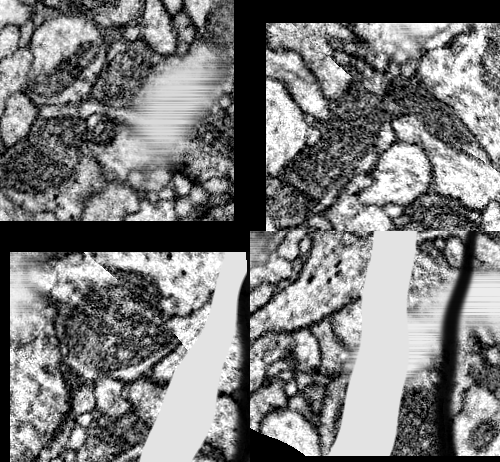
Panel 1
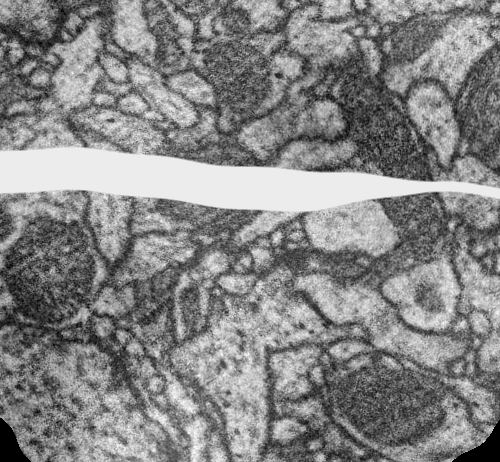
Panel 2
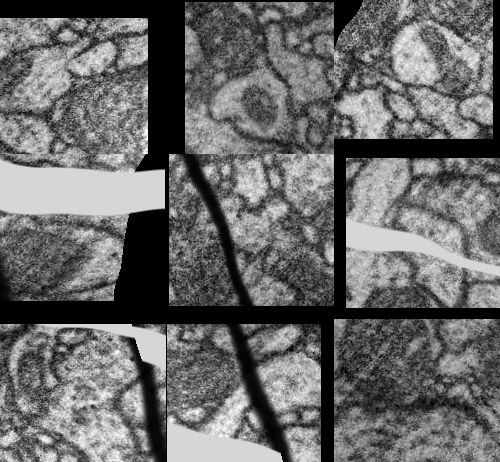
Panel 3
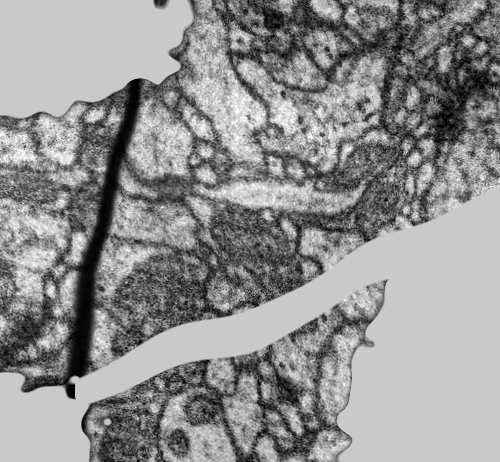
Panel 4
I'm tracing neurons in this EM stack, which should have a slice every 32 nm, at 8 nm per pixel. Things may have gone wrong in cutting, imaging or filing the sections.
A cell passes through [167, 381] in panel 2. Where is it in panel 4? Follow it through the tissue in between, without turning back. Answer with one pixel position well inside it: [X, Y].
[413, 98]

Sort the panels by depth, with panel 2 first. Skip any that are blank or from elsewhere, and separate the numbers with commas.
2, 1, 3, 4

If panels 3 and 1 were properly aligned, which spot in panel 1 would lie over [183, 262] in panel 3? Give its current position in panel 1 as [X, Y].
[49, 140]

